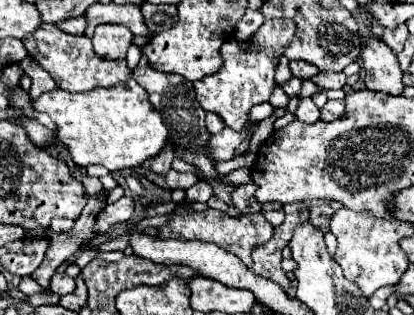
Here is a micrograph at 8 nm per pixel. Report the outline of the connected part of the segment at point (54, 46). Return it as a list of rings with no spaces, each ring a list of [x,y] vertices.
[[[43,23],[43,27],[22,40],[28,56],[33,57],[57,83],[57,87],[67,91],[89,91],[95,87],[111,87],[131,79],[131,69],[125,59],[105,61],[95,55],[91,39],[87,35],[69,35],[57,27]]]

